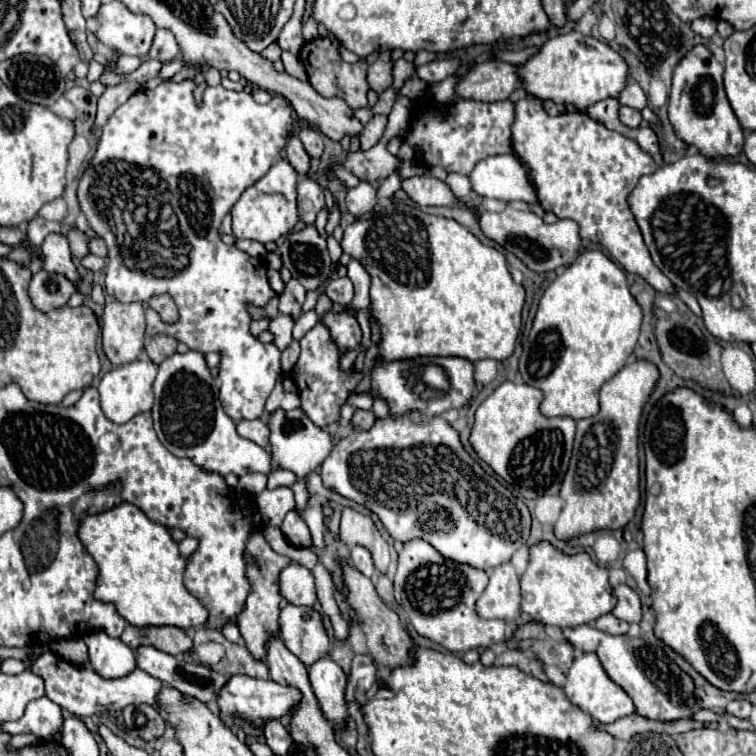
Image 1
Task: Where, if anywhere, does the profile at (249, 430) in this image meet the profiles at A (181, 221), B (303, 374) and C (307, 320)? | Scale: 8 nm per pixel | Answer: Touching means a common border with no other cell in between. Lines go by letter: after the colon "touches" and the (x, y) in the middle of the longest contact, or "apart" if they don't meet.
A: touches (250, 419)
B: apart
C: apart

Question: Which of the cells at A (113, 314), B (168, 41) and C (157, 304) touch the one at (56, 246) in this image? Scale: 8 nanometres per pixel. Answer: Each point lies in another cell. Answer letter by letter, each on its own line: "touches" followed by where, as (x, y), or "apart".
A: apart
B: apart
C: apart

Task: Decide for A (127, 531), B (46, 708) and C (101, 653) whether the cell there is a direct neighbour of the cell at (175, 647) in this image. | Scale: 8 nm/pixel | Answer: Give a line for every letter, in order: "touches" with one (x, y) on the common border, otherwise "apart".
A: touches (159, 626)
B: apart
C: touches (126, 644)

